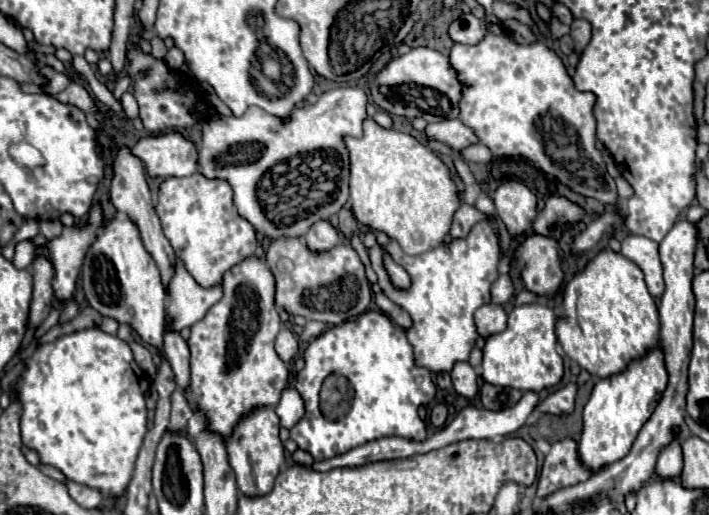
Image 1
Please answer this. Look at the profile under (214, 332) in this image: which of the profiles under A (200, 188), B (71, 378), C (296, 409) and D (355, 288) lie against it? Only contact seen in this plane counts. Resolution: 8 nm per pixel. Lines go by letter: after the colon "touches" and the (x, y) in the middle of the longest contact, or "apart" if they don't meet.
A: touches (234, 266)
B: apart
C: touches (280, 395)
D: touches (274, 282)

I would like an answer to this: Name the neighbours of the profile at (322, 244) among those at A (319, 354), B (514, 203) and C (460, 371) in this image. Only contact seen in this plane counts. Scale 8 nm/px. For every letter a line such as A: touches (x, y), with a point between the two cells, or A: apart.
A: apart
B: apart
C: apart

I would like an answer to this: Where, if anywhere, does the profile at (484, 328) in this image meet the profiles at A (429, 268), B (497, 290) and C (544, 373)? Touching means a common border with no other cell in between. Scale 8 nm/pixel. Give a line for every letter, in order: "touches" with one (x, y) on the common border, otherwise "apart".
A: touches (474, 319)
B: touches (498, 304)
C: touches (501, 330)

